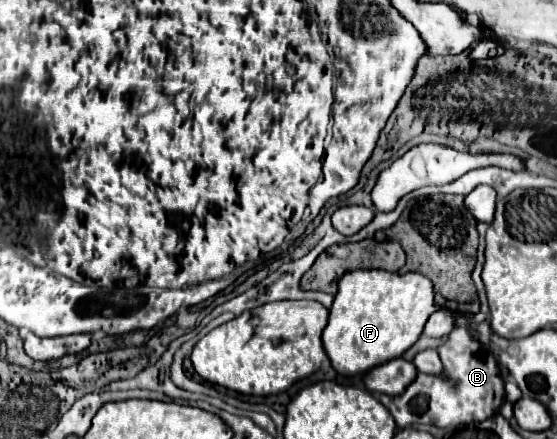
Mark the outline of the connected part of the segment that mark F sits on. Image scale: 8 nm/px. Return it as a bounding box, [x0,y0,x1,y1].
[322,270,436,376]

